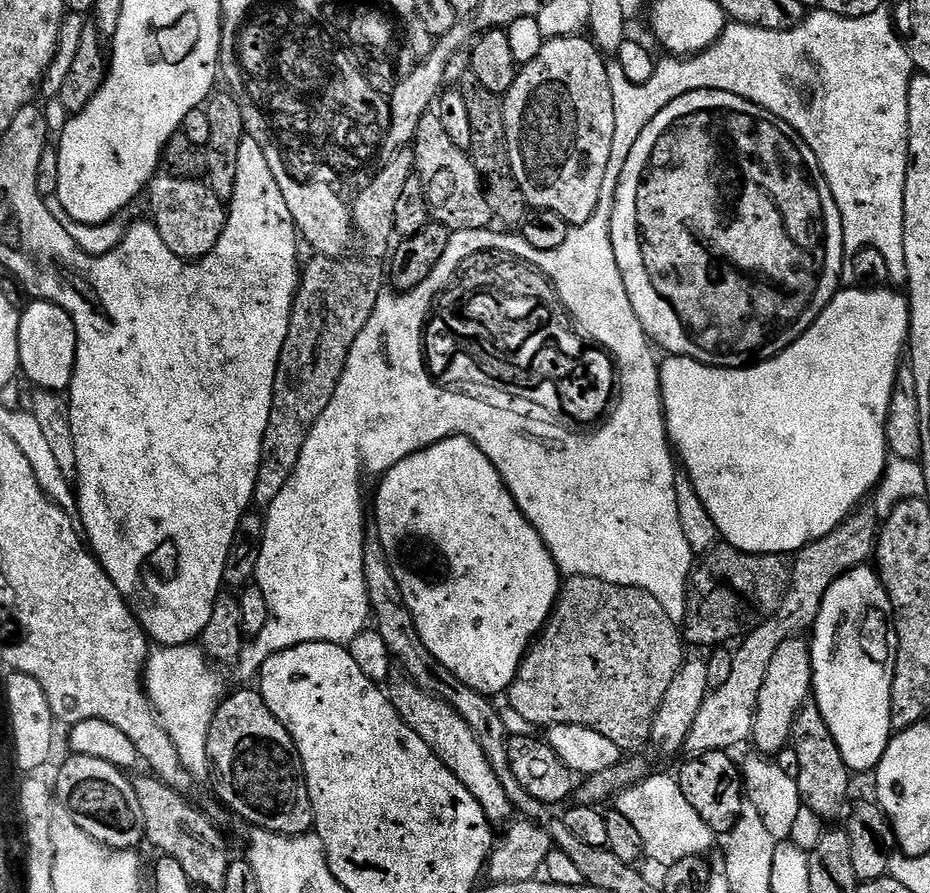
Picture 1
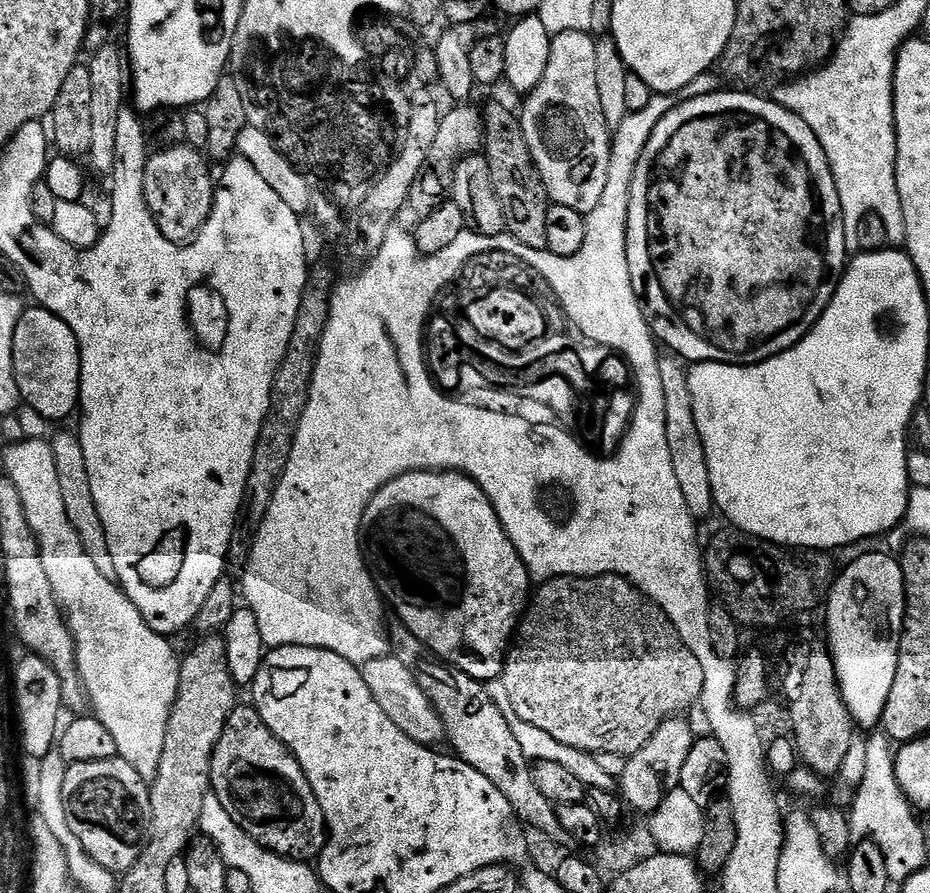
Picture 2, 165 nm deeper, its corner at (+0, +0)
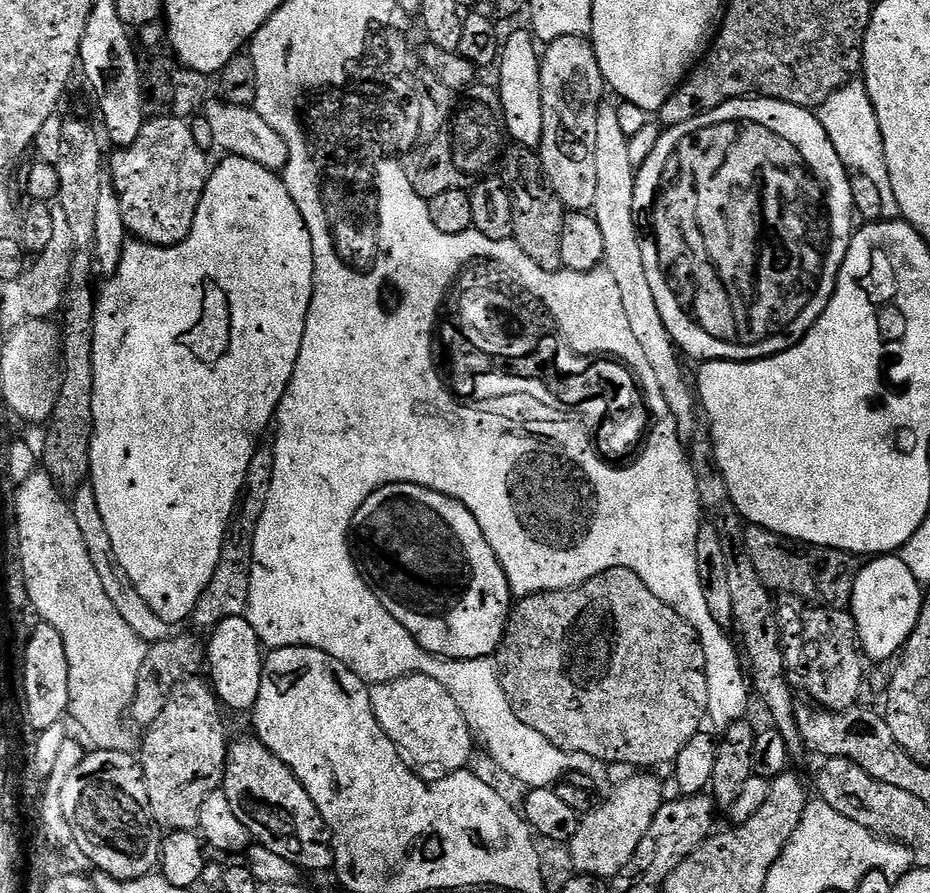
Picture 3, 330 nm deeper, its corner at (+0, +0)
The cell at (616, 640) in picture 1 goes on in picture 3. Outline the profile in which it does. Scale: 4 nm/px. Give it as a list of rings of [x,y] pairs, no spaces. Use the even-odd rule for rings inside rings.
[[[615,568],[606,570],[594,578],[590,578],[585,584],[579,584],[577,588],[567,588],[566,590],[554,590],[553,592],[536,592],[532,596],[526,596],[515,601],[514,607],[508,614],[508,624],[504,628],[504,637],[495,657],[496,667],[500,673],[500,685],[506,694],[506,702],[510,702],[510,710],[530,726],[530,730],[538,730],[542,738],[554,742],[567,752],[577,752],[578,754],[590,754],[597,762],[605,765],[614,762],[630,762],[638,770],[656,770],[659,764],[671,765],[678,758],[682,746],[690,742],[690,738],[701,735],[703,724],[706,724],[708,714],[708,687],[706,686],[706,654],[702,650],[702,642],[682,618],[682,614],[674,614],[662,598],[658,598],[634,574],[634,570],[625,568]]]

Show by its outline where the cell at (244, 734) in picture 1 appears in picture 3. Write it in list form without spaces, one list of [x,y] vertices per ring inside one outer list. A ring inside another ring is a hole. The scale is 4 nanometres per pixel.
[[[255,738],[229,743],[222,790],[249,837],[261,849],[294,862],[305,873],[333,867],[334,853],[318,806],[306,794],[300,779],[265,744]]]

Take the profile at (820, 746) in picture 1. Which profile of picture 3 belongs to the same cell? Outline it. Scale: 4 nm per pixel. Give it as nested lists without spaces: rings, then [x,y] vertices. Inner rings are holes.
[[[812,606],[804,616],[804,660],[808,663],[808,673],[804,684],[808,687],[808,696],[813,705],[830,712],[845,712],[847,708],[857,707],[861,703],[860,691],[864,688],[864,664],[866,657],[856,635],[856,623],[851,611],[831,606]]]

